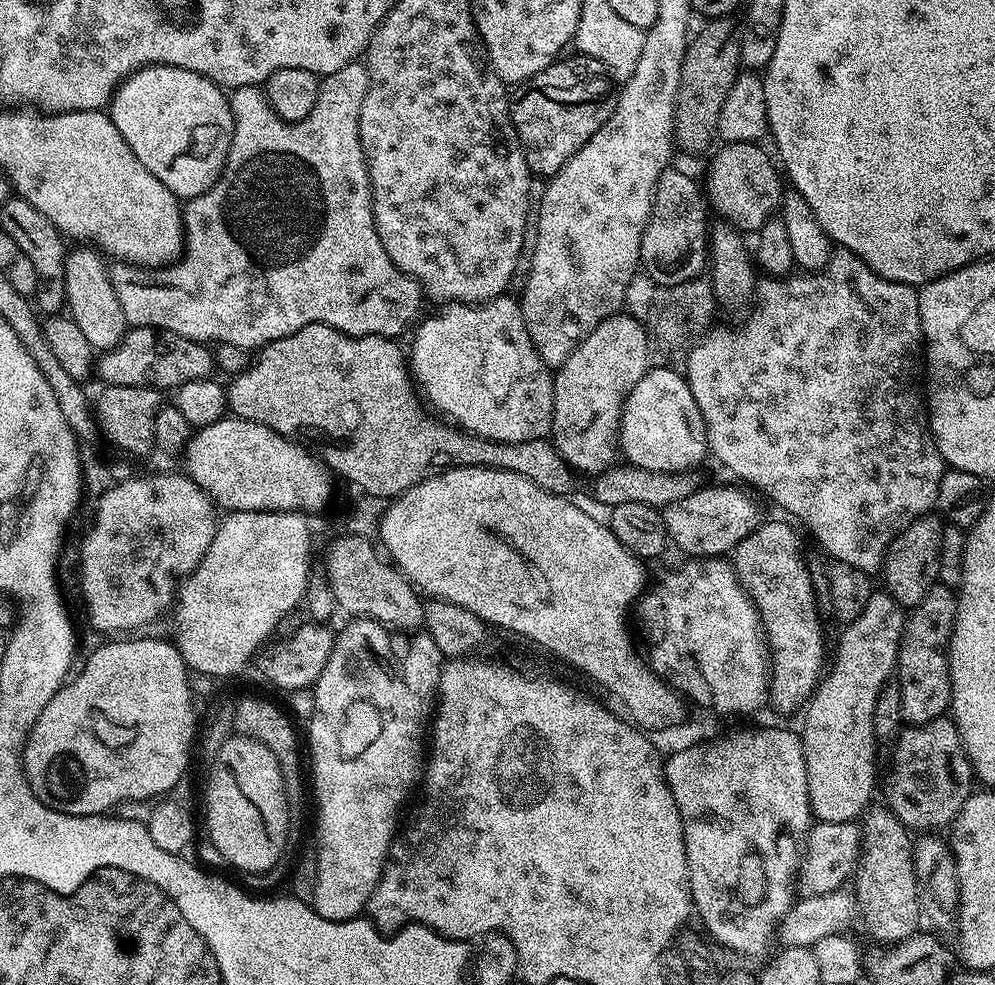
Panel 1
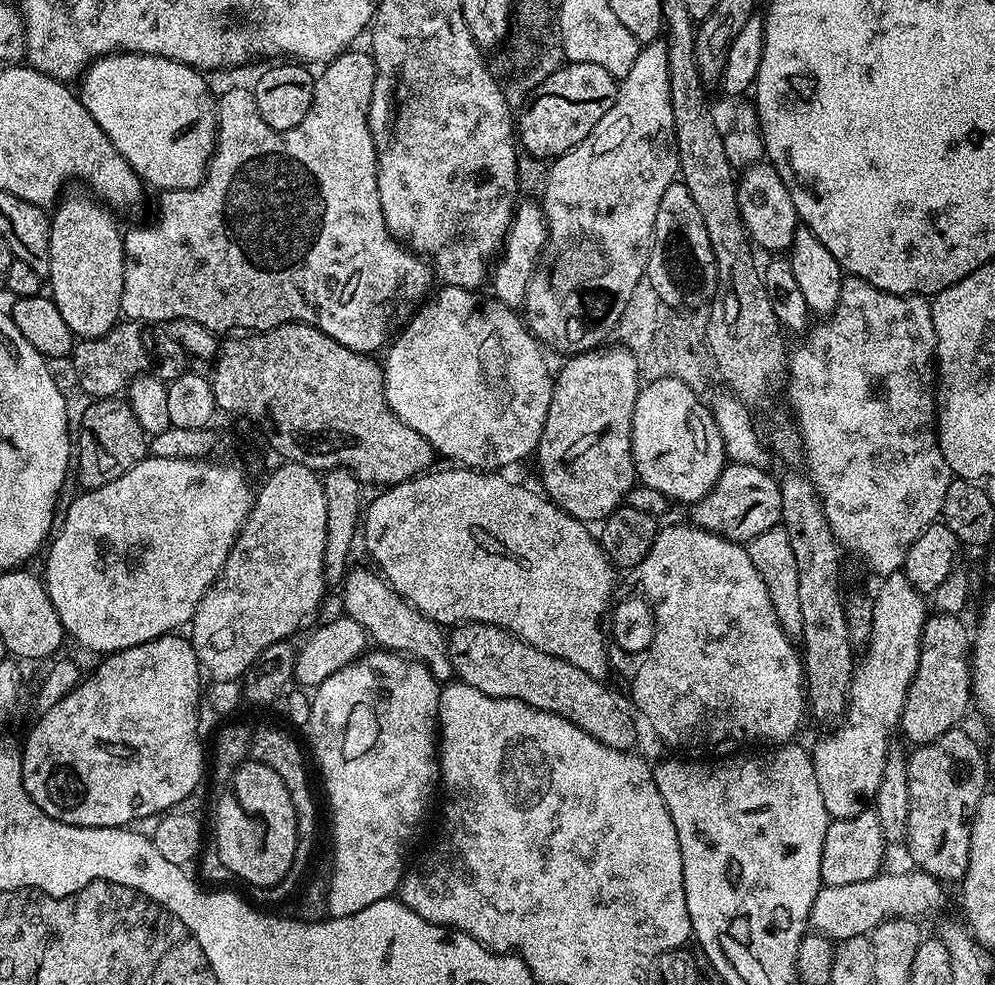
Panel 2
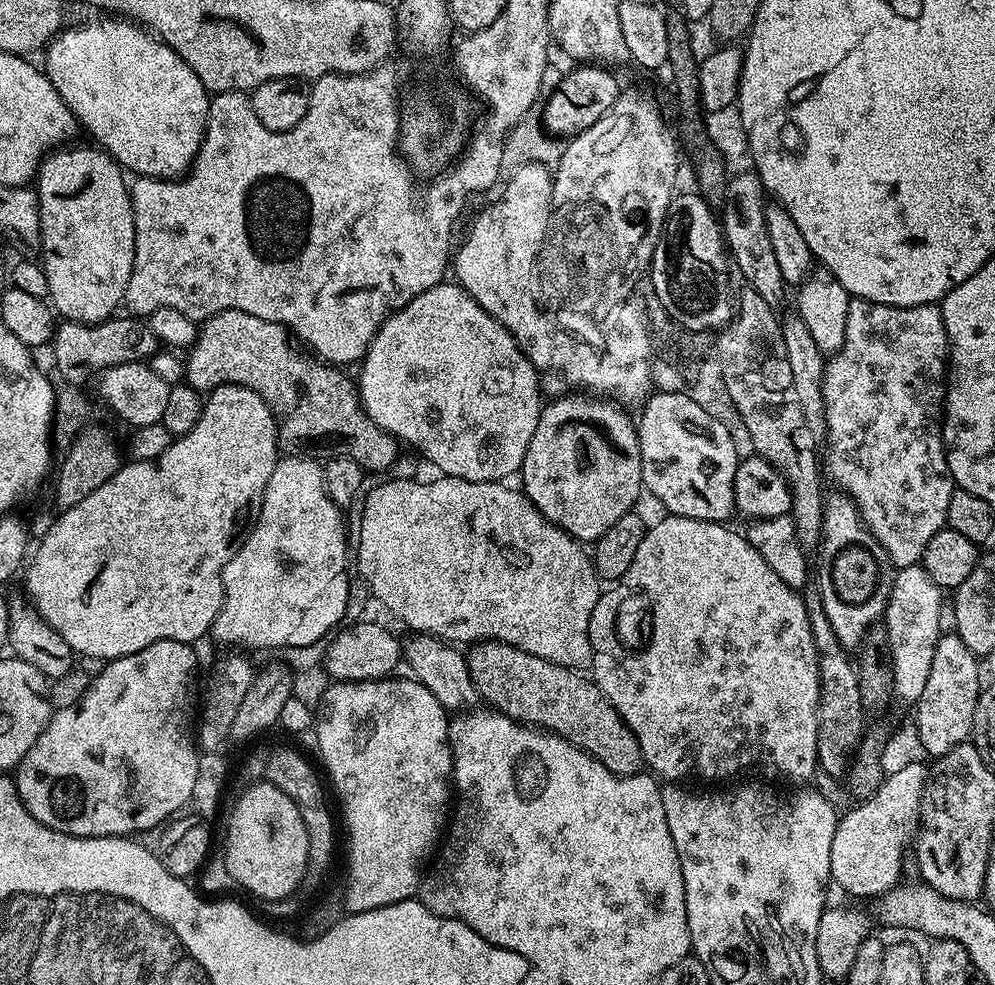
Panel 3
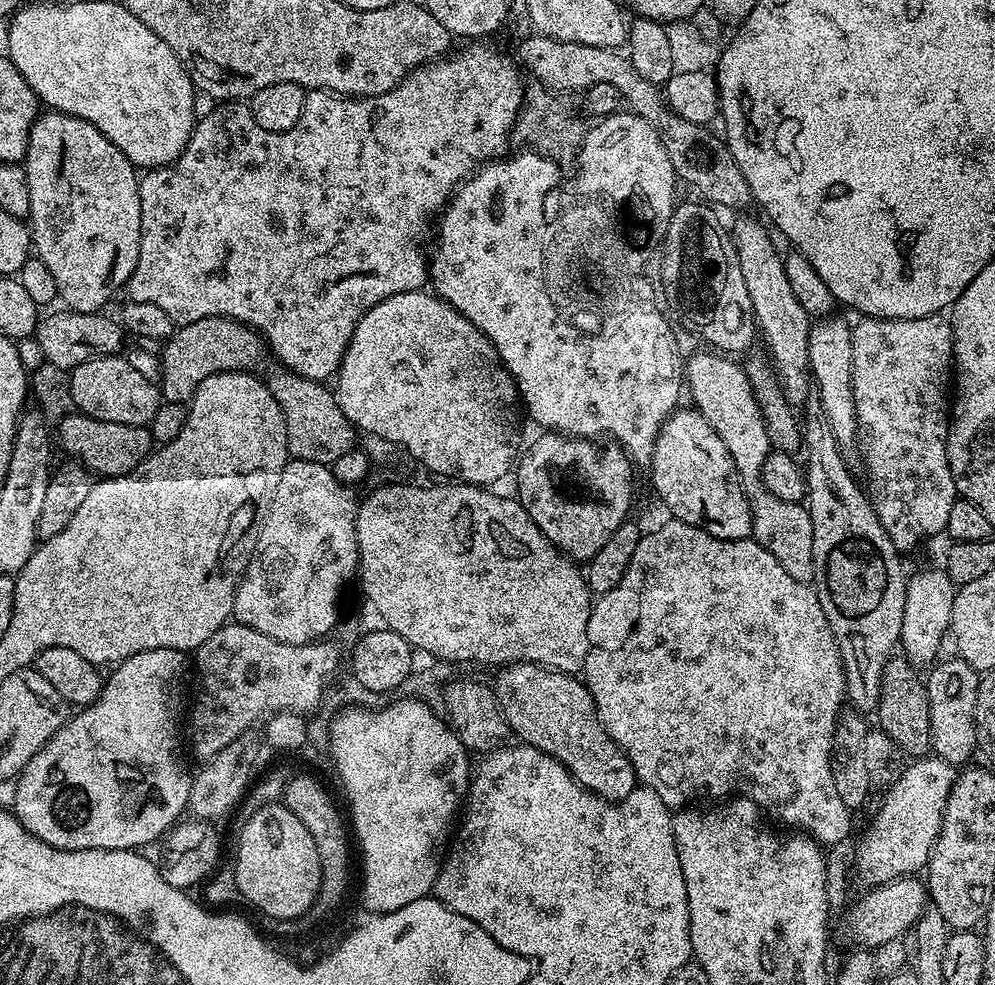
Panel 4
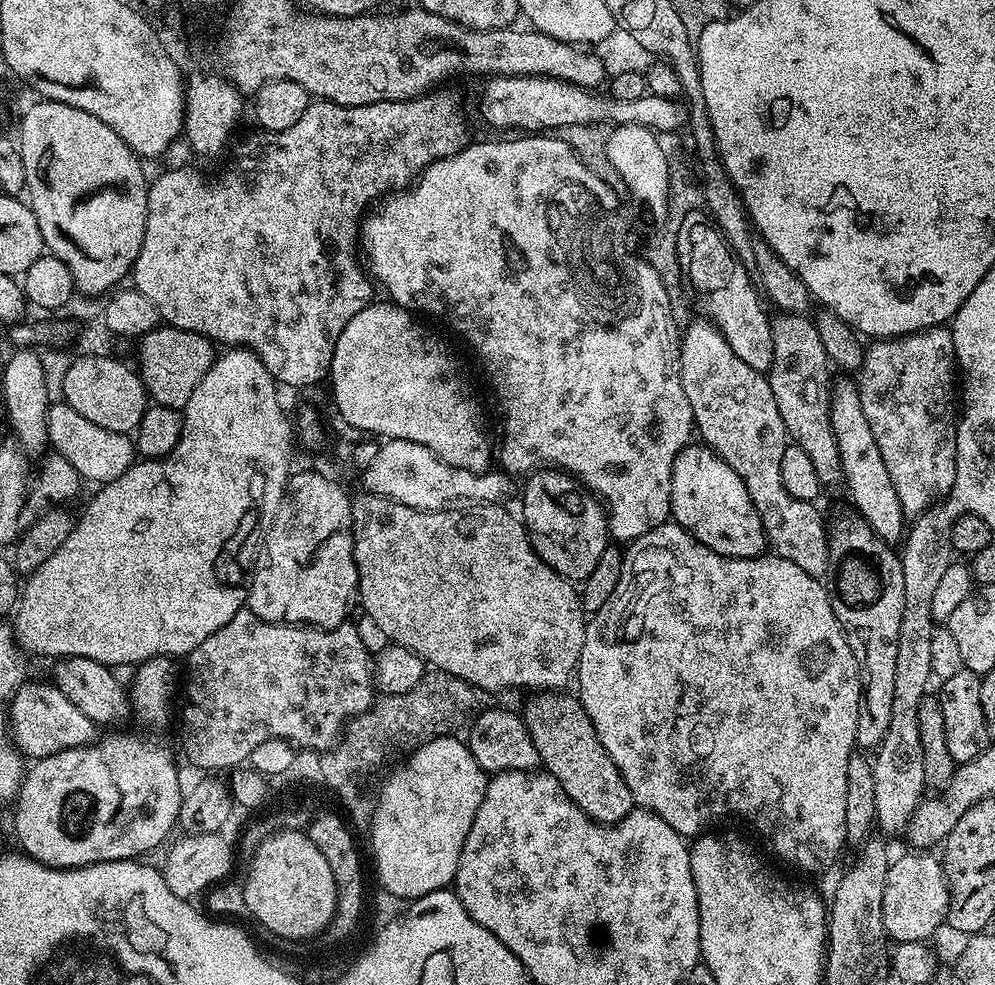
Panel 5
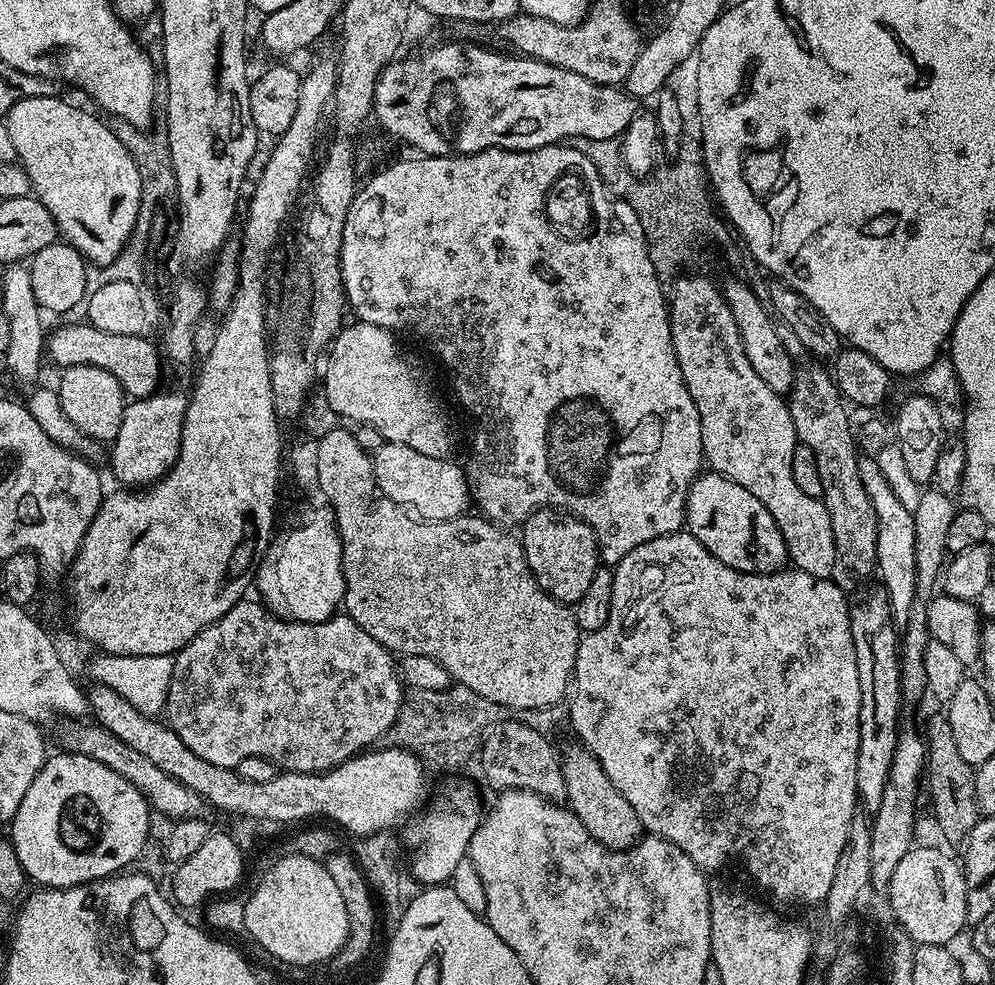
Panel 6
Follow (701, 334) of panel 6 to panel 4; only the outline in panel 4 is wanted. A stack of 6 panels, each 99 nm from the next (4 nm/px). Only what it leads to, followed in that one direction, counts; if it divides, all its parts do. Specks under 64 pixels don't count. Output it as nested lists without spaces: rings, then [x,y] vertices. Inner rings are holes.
[[[704,350],[708,352],[696,352],[686,360],[686,392],[692,395],[695,411],[701,412],[714,426],[714,434],[722,438],[726,450],[730,450],[730,458],[734,458],[736,473],[740,476],[740,485],[744,487],[744,492],[748,495],[748,505],[752,511],[752,535],[751,539],[758,541],[763,548],[770,550],[778,562],[782,562],[782,570],[790,574],[790,578],[795,578],[803,584],[812,584],[814,578],[814,526],[810,522],[810,514],[803,503],[782,502],[782,498],[776,495],[764,484],[764,464],[768,460],[768,453],[773,451],[768,433],[768,424],[764,420],[764,412],[760,404],[756,401],[754,390],[750,386],[750,378],[744,373],[743,367],[739,363],[735,364],[735,359],[721,354],[716,350]]]

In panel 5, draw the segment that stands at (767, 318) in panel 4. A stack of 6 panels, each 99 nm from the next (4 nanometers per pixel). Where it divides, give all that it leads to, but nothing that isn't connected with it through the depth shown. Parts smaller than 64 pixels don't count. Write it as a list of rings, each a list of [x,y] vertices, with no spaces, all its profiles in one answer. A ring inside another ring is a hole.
[[[783,313],[777,317],[772,320],[774,360],[771,362],[771,370],[766,374],[768,385],[773,391],[774,402],[778,405],[778,412],[788,431],[789,441],[802,446],[810,462],[814,462],[818,482],[825,489],[836,487],[839,489],[843,485],[844,475],[842,474],[842,458],[838,458],[838,442],[834,442],[834,426],[830,426],[829,402],[832,377],[830,378],[831,371],[825,346],[821,342],[815,323],[809,317],[793,313]]]

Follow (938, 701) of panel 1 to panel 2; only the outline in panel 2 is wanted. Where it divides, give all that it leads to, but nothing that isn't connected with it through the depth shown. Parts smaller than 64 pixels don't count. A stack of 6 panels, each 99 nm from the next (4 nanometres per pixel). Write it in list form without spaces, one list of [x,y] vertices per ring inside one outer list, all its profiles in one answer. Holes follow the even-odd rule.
[[[936,612],[924,621],[918,670],[910,682],[898,725],[899,731],[904,731],[903,739],[909,745],[932,744],[940,740],[942,734],[961,723],[960,719],[968,712],[968,704],[970,708],[973,703],[970,657],[974,640],[969,625],[967,628],[962,621],[960,616],[951,616],[945,612]]]

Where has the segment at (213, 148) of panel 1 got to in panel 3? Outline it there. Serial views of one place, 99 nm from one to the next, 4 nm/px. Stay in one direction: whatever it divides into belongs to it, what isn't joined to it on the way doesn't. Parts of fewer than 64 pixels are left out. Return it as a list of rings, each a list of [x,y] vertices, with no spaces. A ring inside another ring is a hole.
[[[124,18],[104,19],[108,20],[92,20],[89,24],[82,25],[81,28],[65,27],[47,45],[46,53],[48,52],[48,57],[45,58],[44,64],[42,63],[43,71],[54,86],[54,90],[58,90],[62,102],[66,102],[66,106],[75,114],[79,127],[83,131],[85,128],[96,139],[93,141],[103,148],[120,165],[121,169],[127,170],[129,173],[132,171],[132,174],[136,176],[153,176],[156,180],[175,180],[185,175],[188,169],[191,168],[192,163],[196,160],[200,144],[204,141],[204,133],[208,126],[210,93],[207,88],[202,86],[198,74],[194,74],[194,70],[190,70],[187,62],[174,49],[169,48],[163,40],[153,35],[151,31],[145,30],[143,27],[137,26],[135,23],[129,22]]]

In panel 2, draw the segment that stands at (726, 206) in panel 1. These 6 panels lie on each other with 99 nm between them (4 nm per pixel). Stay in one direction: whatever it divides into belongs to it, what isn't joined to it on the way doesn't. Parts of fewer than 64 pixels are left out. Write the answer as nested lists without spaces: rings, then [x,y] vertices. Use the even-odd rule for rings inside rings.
[[[767,162],[752,164],[739,173],[736,181],[736,201],[740,220],[748,229],[753,245],[765,248],[768,254],[784,254],[791,249],[792,239],[798,227],[794,202],[790,198],[788,184],[778,170]]]

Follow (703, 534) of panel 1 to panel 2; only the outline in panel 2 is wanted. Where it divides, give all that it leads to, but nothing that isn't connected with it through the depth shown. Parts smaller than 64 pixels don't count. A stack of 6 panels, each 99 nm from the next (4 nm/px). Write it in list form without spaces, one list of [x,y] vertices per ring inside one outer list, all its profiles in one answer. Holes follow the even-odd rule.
[[[725,463],[718,482],[698,503],[691,505],[691,523],[697,528],[733,540],[735,544],[747,545],[748,541],[758,538],[758,534],[777,527],[782,514],[782,494],[780,482],[771,476],[759,463],[734,464]]]

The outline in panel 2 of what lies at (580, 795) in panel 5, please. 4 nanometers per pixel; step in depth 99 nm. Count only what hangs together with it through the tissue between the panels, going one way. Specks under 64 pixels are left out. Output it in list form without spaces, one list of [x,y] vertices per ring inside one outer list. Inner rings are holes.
[[[457,624],[447,633],[447,637],[448,657],[452,663],[455,679],[459,683],[474,686],[474,690],[482,690],[482,694],[490,694],[494,698],[526,702],[538,710],[558,714],[614,750],[627,752],[637,747],[635,745],[637,717],[624,709],[623,702],[607,688],[604,680],[595,680],[593,676],[586,674],[586,670],[578,670],[578,666],[570,666],[570,662],[554,658],[493,624]]]

